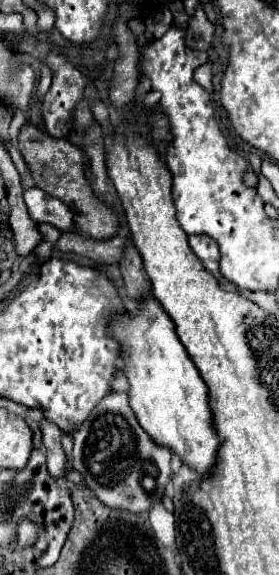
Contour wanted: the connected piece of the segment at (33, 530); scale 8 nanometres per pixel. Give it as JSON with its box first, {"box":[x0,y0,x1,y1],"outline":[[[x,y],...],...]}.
{"box":[17,519,37,547],"outline":[[[23,519],[19,523],[19,529],[17,529],[17,547],[27,547],[27,545],[33,545],[37,539],[37,525],[31,523],[29,519]]]}

